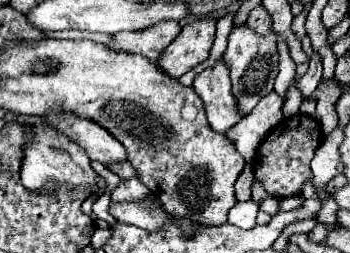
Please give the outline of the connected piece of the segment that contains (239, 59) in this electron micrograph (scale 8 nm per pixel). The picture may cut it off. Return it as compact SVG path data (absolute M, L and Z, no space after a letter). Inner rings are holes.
M239 24L239 26L231 28L229 44L227 44L227 50L223 54L223 64L227 64L227 68L231 70L233 90L235 90L235 96L239 100L239 106L245 114L249 114L263 96L273 92L273 82L275 82L275 76L279 72L277 38L279 36L275 32L261 36L255 30L251 30L247 24Z

